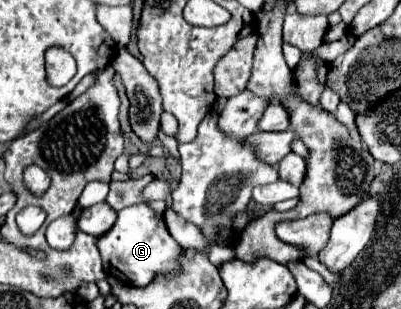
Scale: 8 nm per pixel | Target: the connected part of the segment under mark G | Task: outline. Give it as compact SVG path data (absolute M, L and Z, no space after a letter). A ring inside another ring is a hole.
M133 205L119 211L115 229L107 237L99 237L99 251L105 263L105 271L131 287L147 287L155 275L175 273L175 261L179 259L181 245L169 235L163 215L155 213L149 205Z

